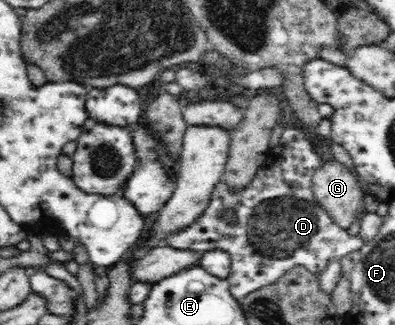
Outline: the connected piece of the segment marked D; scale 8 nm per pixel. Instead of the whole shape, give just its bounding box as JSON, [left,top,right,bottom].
[160,128,366,301]

